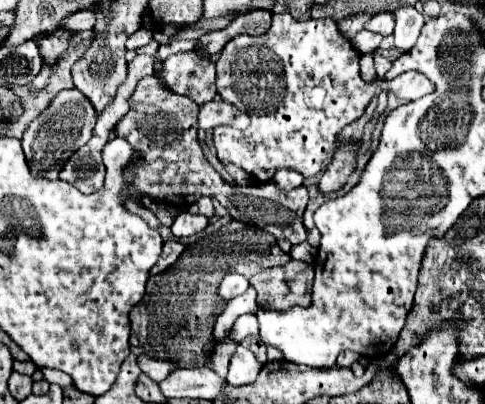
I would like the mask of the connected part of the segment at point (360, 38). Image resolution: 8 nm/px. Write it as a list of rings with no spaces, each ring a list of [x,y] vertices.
[[[362,30],[362,32],[358,32],[356,38],[352,40],[354,46],[358,44],[358,52],[360,52],[360,54],[374,52],[374,50],[378,48],[380,42],[382,42],[382,34],[376,34],[376,32],[370,32],[370,30]]]

